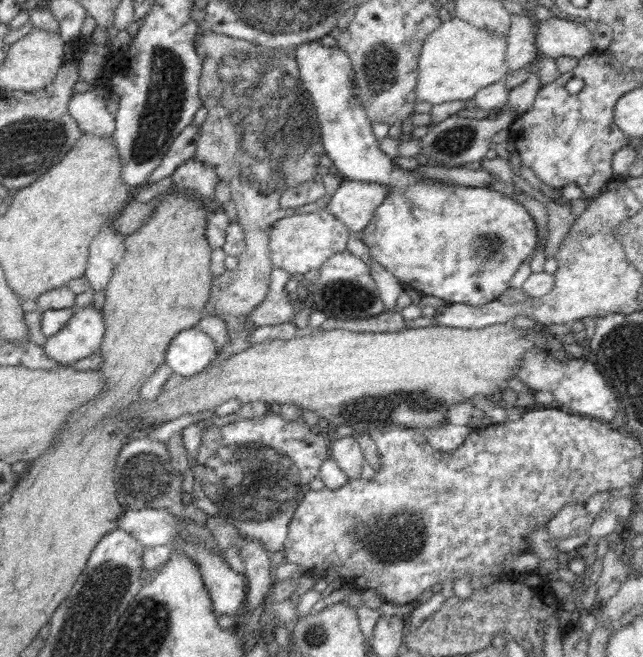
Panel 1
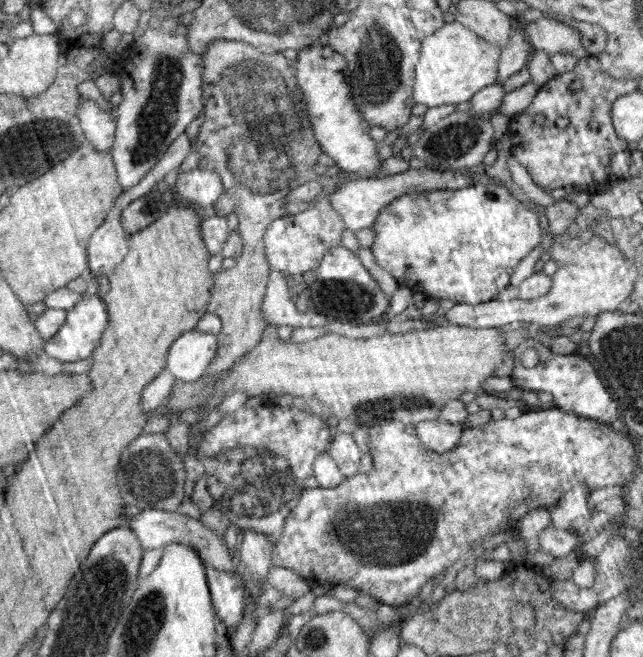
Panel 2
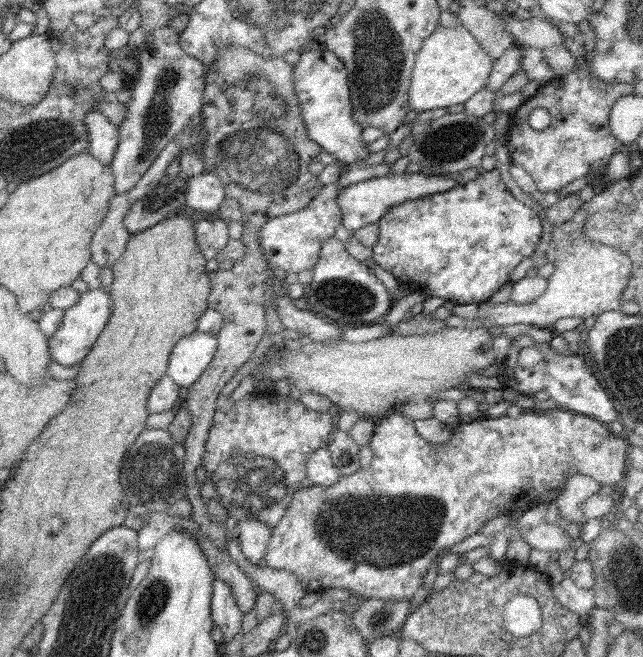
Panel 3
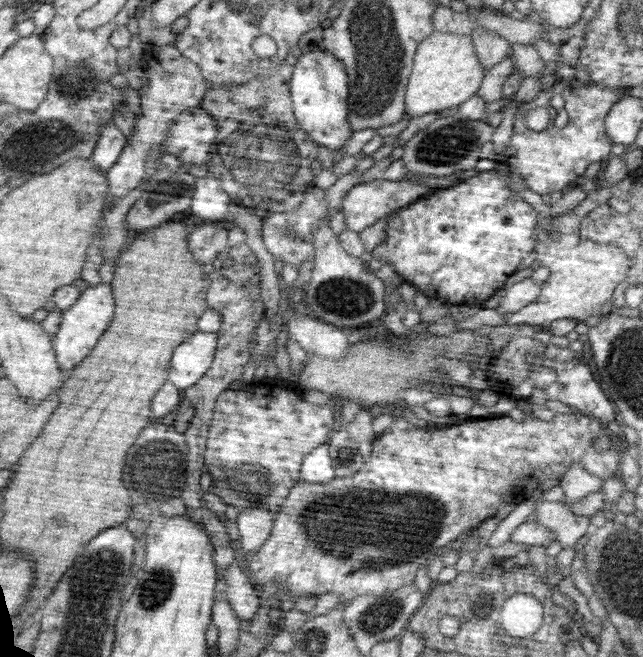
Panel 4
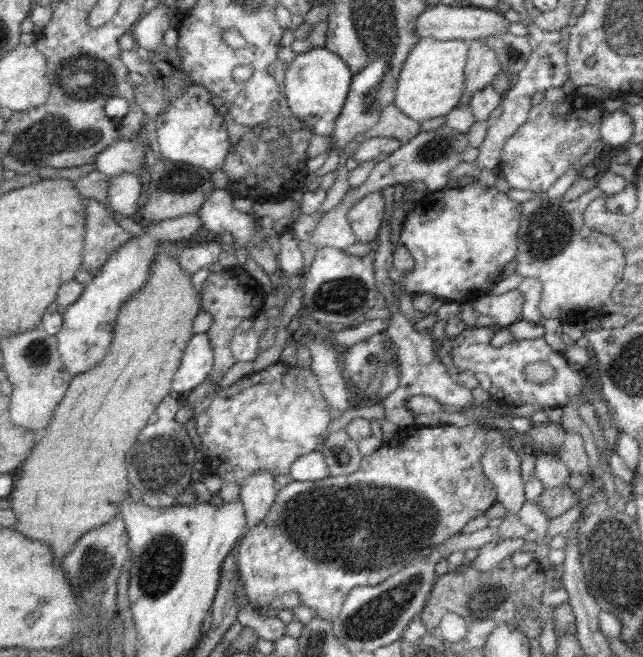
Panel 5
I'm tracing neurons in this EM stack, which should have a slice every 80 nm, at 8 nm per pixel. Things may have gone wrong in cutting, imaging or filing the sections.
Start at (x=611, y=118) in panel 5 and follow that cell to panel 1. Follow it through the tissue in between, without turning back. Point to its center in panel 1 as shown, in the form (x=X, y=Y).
(x=637, y=112)

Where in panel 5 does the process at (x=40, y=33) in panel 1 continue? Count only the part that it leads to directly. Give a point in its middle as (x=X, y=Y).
(x=20, y=82)

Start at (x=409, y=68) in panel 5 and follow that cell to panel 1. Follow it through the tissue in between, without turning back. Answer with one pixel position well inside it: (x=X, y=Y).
(x=457, y=60)

